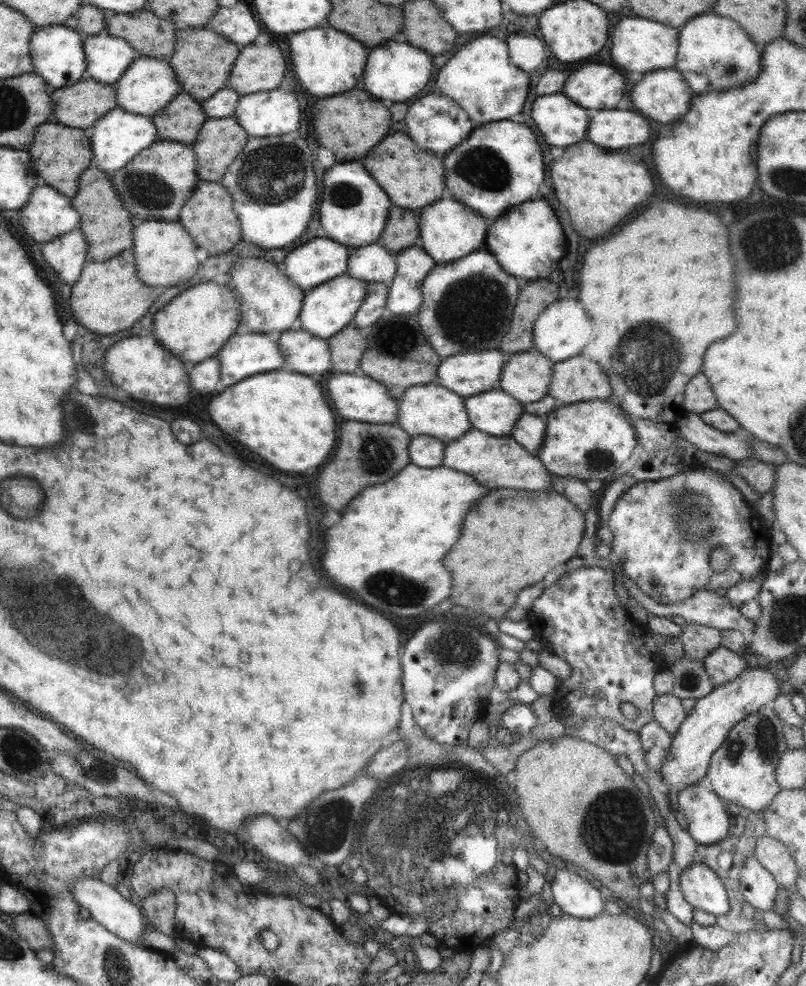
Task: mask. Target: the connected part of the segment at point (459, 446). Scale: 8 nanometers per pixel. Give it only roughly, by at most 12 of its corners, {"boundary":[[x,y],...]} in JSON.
{"boundary":[[469,429],[441,466],[483,488],[549,490],[552,475],[511,436]]}

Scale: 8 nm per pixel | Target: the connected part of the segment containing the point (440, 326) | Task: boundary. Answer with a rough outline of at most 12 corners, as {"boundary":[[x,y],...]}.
{"boundary":[[484,249],[421,281],[441,360],[497,348],[520,284]]}

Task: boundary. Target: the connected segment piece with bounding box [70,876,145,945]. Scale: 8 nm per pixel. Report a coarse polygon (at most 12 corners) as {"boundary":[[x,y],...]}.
{"boundary":[[80,876],[70,893],[91,919],[134,945],[139,906],[97,878]]}

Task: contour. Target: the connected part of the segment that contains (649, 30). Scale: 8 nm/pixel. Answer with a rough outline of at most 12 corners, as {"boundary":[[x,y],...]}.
{"boundary":[[621,18],[609,54],[625,70],[673,68],[678,29]]}

